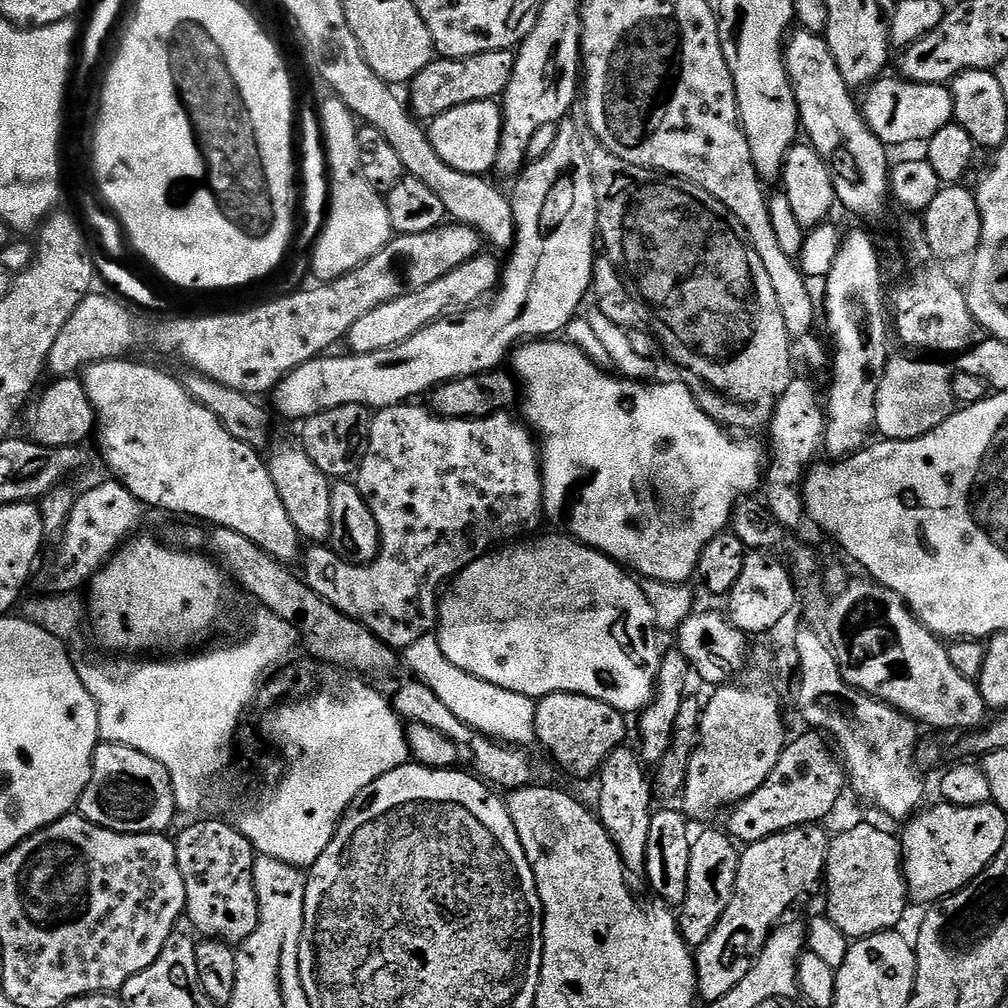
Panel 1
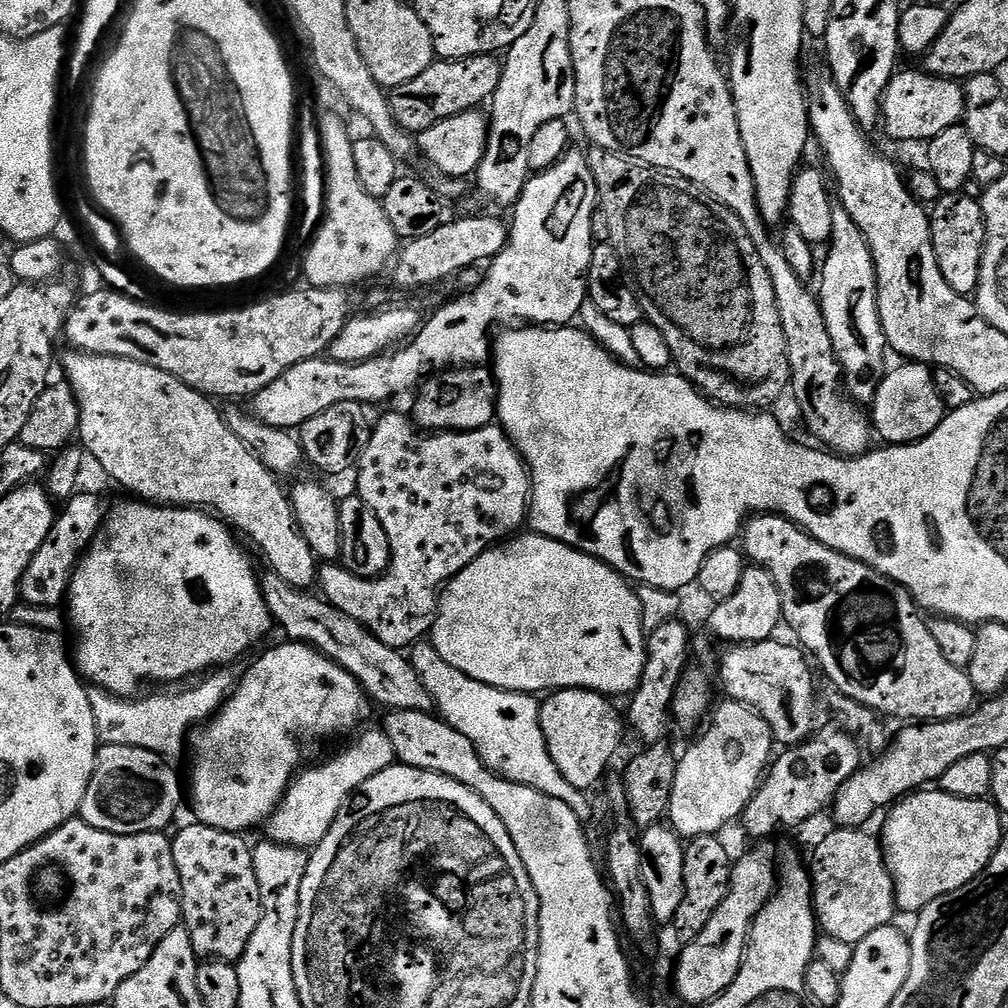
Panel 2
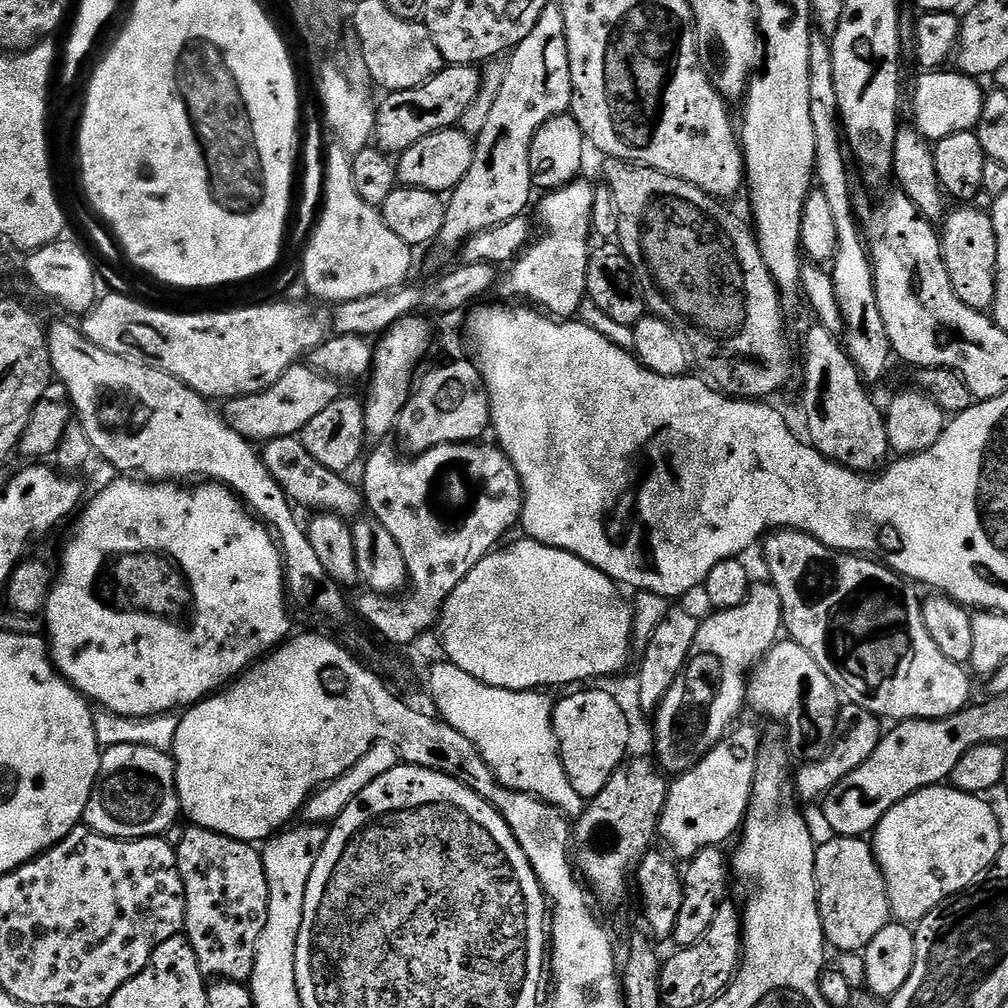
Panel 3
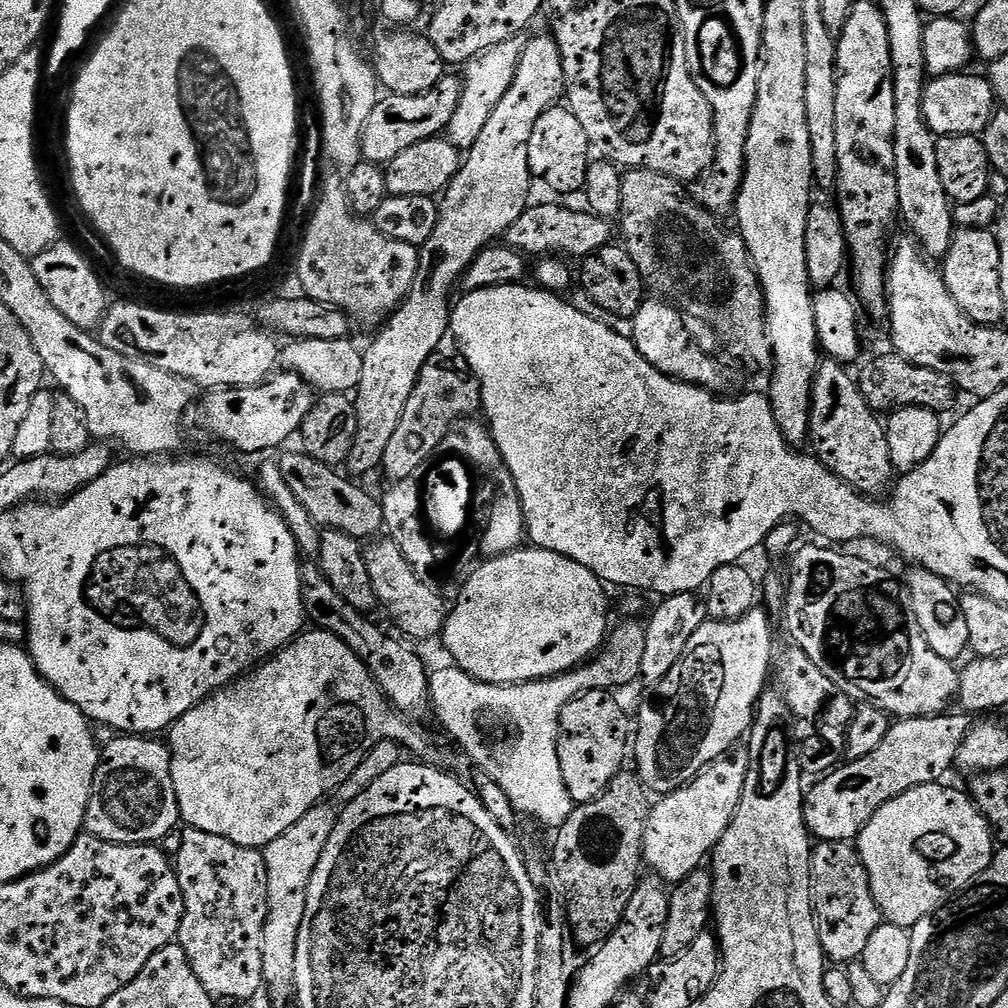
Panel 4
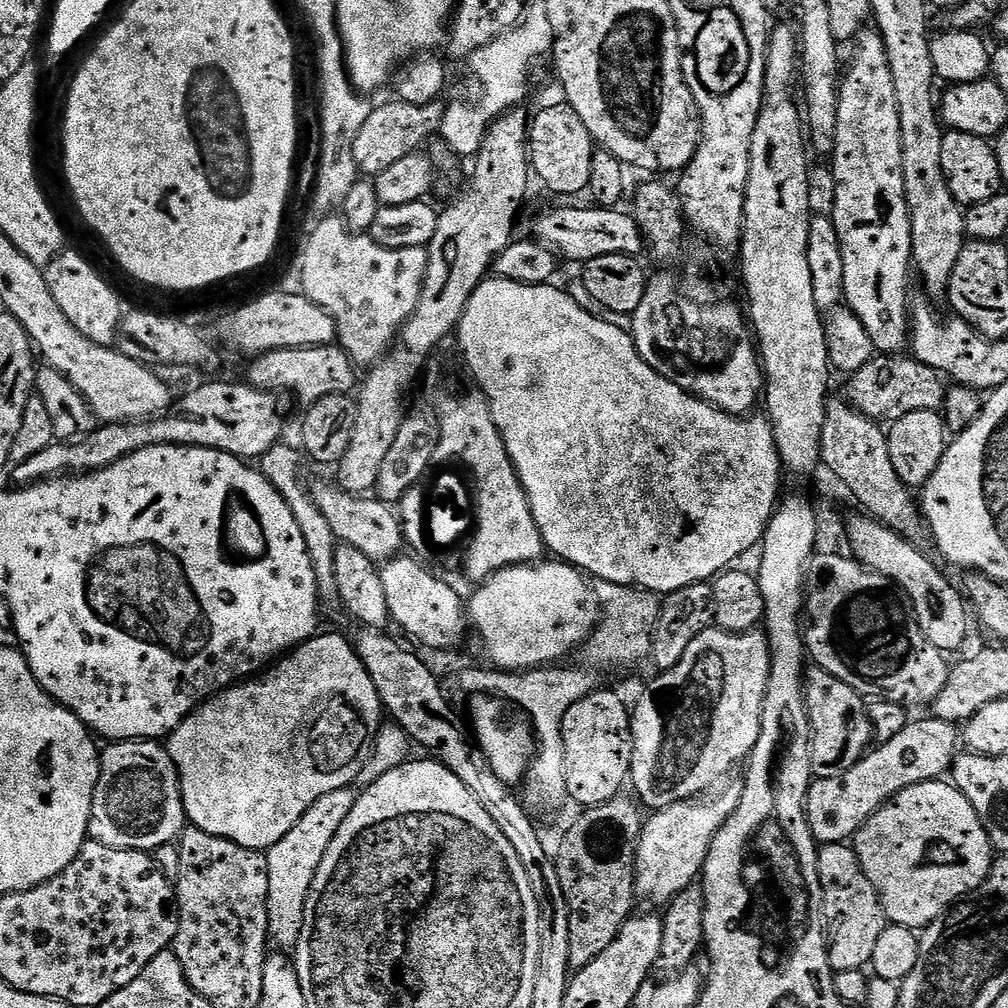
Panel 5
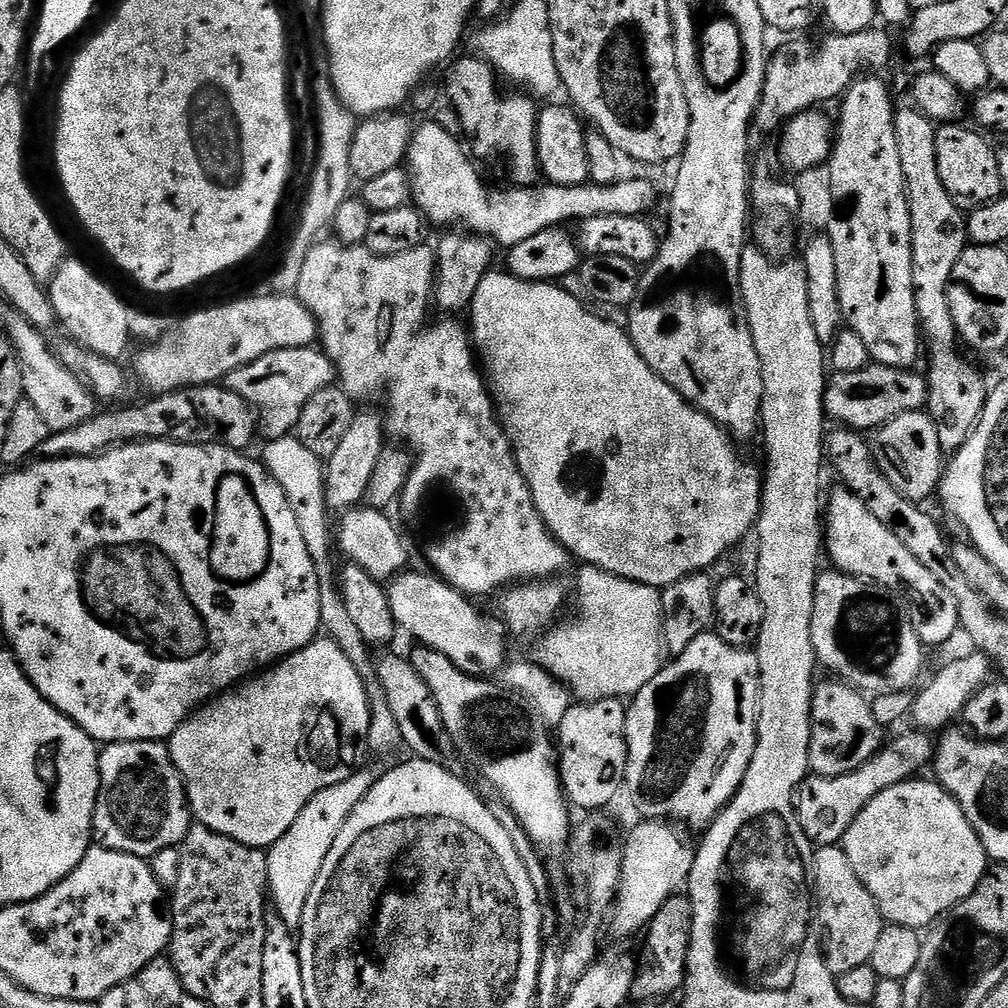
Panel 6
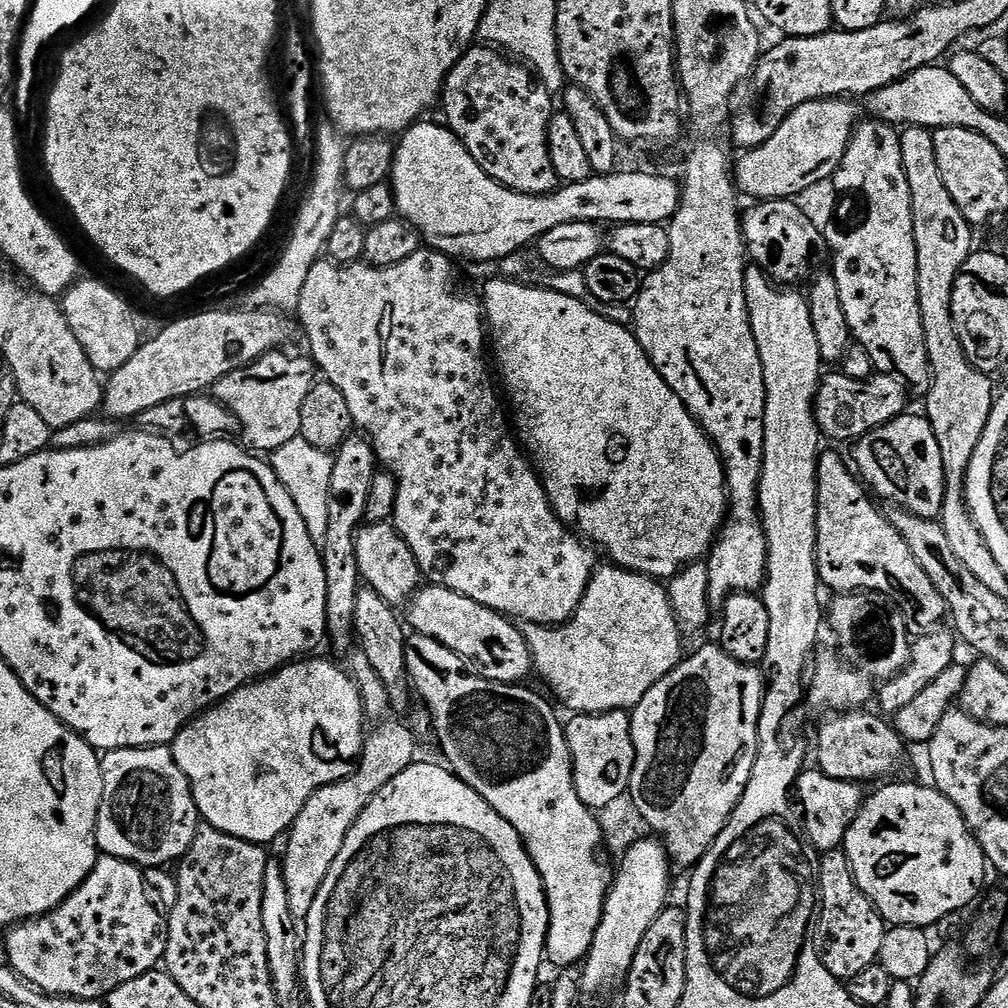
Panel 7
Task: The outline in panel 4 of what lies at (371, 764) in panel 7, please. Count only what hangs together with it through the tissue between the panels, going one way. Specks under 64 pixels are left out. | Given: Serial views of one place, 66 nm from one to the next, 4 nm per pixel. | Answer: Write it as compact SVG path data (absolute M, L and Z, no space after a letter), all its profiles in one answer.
M321 802L310 809L286 834L274 838L267 848L263 849L268 875L268 917L264 927L262 942L262 962L264 963L264 982L276 996L284 996L293 991L296 975L296 947L298 946L298 930L302 926L302 918L306 918L306 894L310 890L310 878L318 866L318 858L322 858L322 850L326 850L326 842L334 834L337 809L332 809L328 802Z

